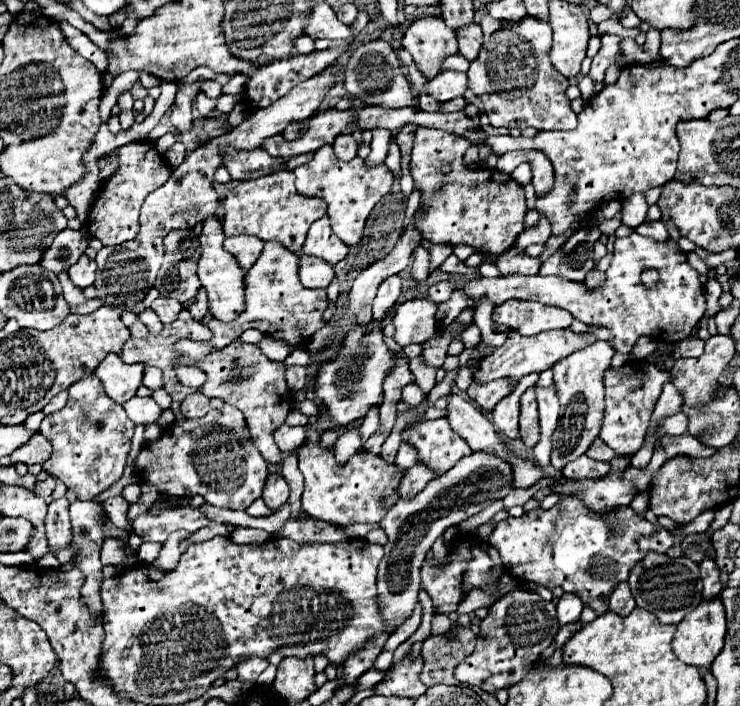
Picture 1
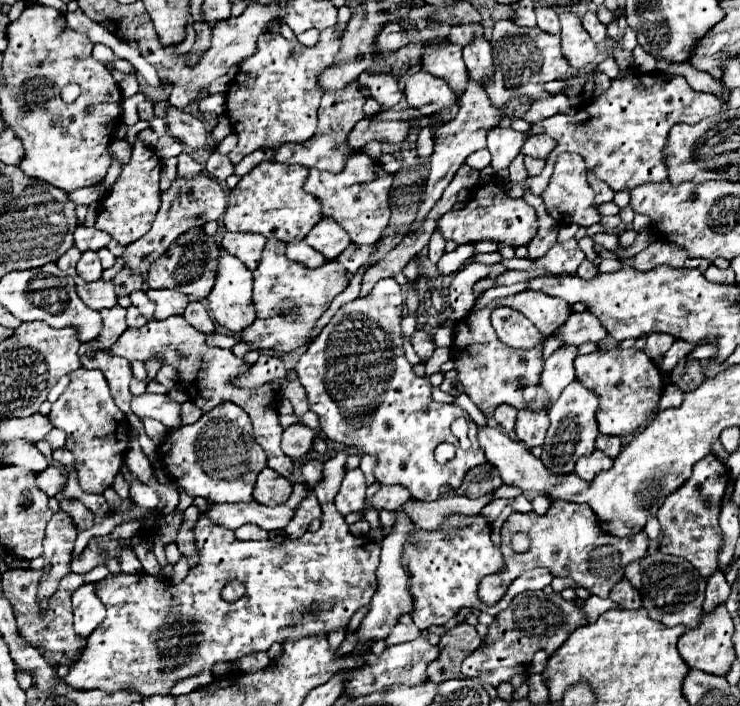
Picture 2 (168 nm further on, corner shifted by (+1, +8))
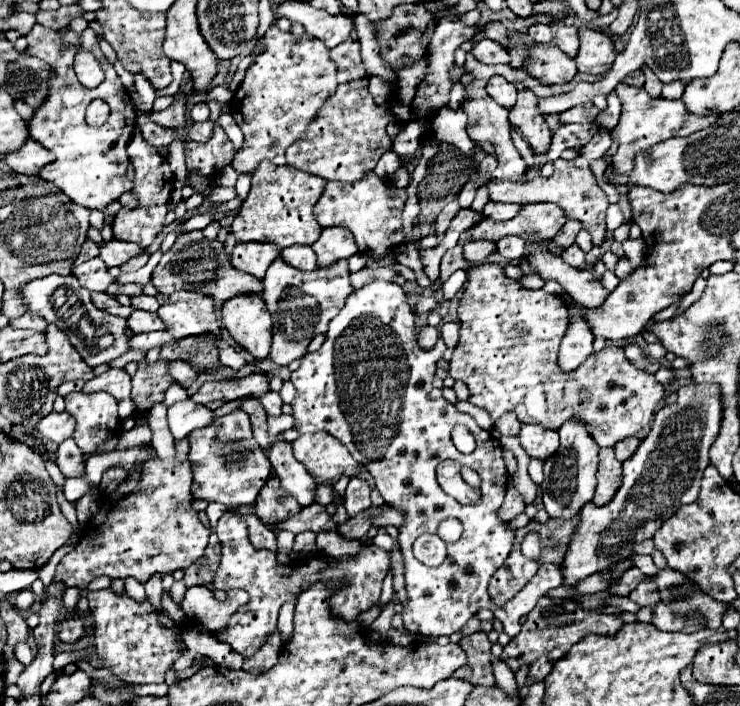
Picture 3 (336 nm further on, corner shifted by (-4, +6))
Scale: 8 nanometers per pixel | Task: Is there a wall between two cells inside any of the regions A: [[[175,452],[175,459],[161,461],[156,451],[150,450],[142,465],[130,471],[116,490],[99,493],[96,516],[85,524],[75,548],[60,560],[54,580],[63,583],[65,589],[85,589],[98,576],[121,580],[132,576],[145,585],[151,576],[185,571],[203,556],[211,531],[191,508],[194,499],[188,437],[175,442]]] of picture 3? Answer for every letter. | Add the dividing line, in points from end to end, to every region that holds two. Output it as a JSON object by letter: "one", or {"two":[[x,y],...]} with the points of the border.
{"A":"one"}

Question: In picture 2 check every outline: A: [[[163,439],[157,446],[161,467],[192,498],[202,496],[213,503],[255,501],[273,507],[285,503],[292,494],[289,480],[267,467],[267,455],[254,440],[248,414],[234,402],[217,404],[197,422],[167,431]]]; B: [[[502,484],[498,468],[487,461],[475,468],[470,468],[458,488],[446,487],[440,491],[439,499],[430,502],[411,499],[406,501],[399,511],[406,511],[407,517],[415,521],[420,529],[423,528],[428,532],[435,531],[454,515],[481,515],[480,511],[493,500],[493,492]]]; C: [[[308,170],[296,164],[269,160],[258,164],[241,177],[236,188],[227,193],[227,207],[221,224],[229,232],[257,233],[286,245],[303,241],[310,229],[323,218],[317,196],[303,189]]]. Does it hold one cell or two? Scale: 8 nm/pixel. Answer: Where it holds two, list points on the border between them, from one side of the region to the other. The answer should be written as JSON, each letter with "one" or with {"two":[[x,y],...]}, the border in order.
{"A":{"two":[[266,467],[257,474],[254,480],[252,490],[254,500]]},"B":{"two":[[491,494],[477,498],[469,498],[466,495],[447,494],[439,498]]},"C":"one"}

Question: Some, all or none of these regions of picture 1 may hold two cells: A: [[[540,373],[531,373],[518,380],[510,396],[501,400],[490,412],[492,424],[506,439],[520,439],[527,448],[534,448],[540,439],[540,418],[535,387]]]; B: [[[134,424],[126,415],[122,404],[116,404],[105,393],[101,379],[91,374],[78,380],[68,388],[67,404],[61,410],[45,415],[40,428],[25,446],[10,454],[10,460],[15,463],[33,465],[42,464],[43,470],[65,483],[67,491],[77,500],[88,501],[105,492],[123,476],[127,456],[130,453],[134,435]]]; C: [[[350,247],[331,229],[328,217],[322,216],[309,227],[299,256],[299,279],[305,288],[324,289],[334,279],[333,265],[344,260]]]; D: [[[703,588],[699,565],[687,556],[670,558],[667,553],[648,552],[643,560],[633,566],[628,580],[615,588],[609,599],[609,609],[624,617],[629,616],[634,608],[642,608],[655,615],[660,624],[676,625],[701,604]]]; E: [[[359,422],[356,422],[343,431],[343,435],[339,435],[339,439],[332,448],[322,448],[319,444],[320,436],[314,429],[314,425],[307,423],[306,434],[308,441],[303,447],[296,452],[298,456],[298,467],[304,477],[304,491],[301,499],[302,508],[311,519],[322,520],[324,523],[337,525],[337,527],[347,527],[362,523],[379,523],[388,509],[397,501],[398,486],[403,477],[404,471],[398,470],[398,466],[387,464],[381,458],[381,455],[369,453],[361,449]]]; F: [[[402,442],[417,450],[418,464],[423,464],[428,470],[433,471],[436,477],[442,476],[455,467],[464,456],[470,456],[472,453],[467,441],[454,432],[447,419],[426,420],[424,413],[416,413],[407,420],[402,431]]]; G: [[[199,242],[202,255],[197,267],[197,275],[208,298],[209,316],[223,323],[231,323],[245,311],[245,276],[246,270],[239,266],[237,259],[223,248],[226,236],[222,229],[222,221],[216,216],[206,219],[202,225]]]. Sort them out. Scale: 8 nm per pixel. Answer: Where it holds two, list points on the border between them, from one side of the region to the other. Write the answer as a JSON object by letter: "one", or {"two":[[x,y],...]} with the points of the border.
{"A":{"two":[[534,387],[529,387],[519,398],[517,427],[520,436]]},"B":{"two":[[37,432],[52,447],[50,455],[43,464]]},"C":{"two":[[301,252],[324,259],[332,265]]},"D":{"two":[[626,581],[631,594],[636,607]]},"E":{"two":[[331,448],[334,458],[340,464],[345,463],[357,451],[360,451]]},"F":"one","G":"one"}

